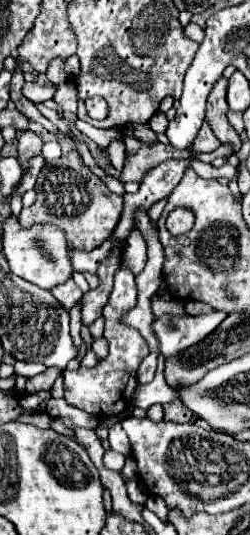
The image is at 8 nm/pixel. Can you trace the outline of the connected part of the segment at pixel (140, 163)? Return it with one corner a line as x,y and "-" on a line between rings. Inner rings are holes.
125,135
125,147
129,151
129,159
125,161
125,169
121,173
123,183
141,181
149,169
167,159
189,159
187,151
177,151
175,147
163,143
155,143
149,147
129,135

